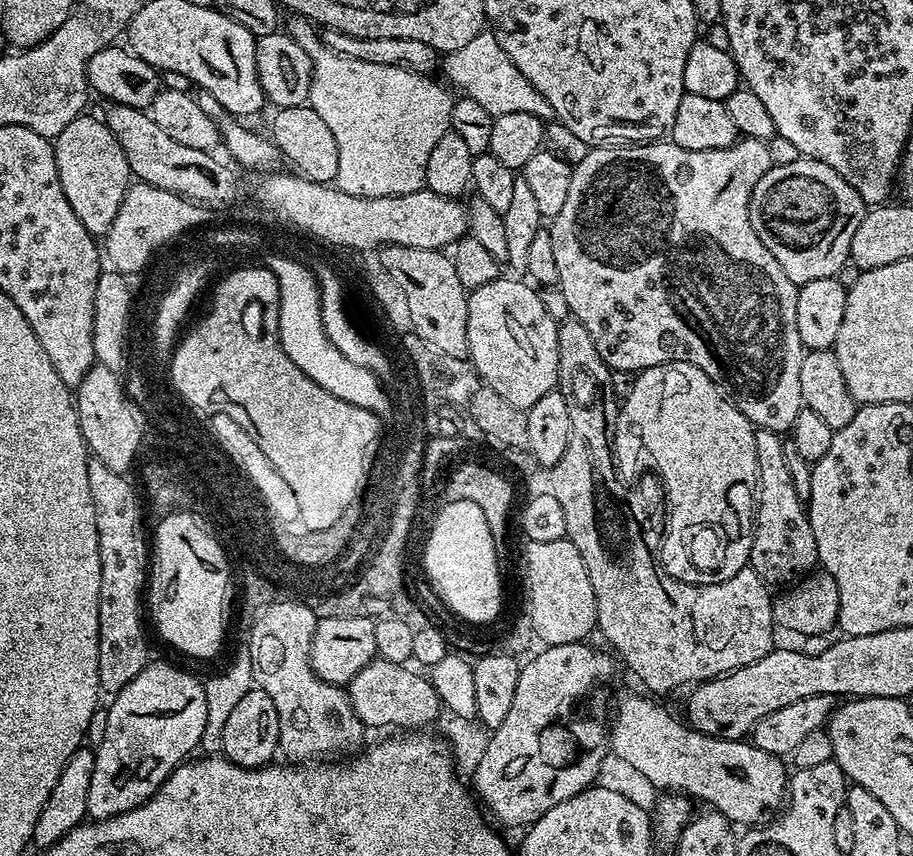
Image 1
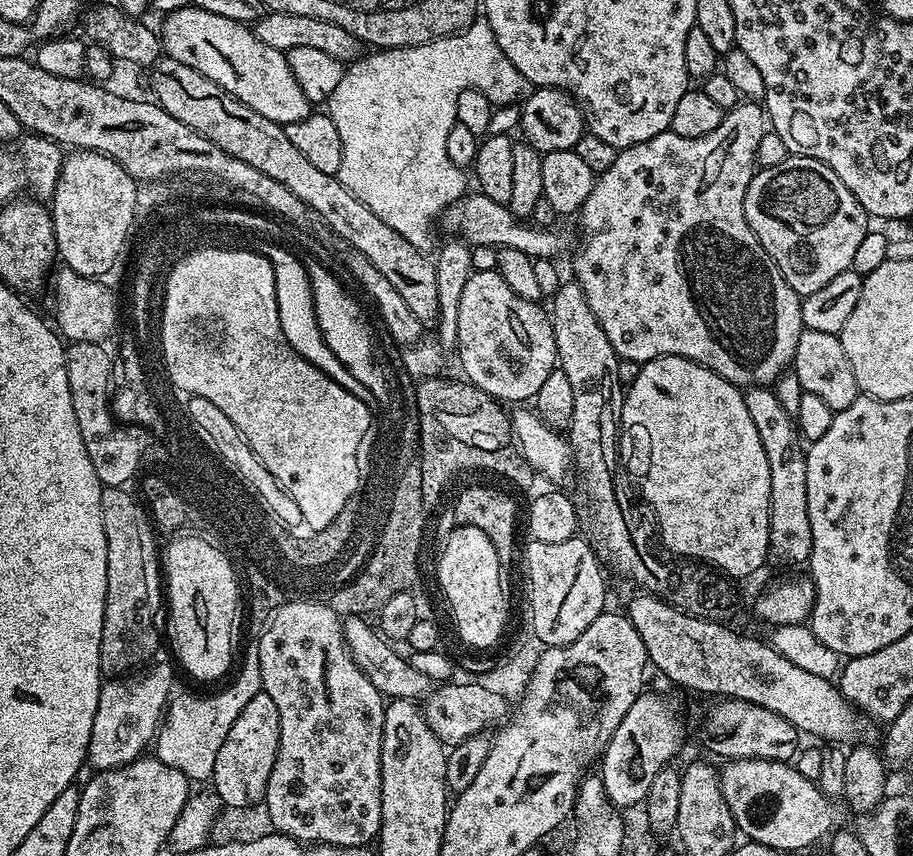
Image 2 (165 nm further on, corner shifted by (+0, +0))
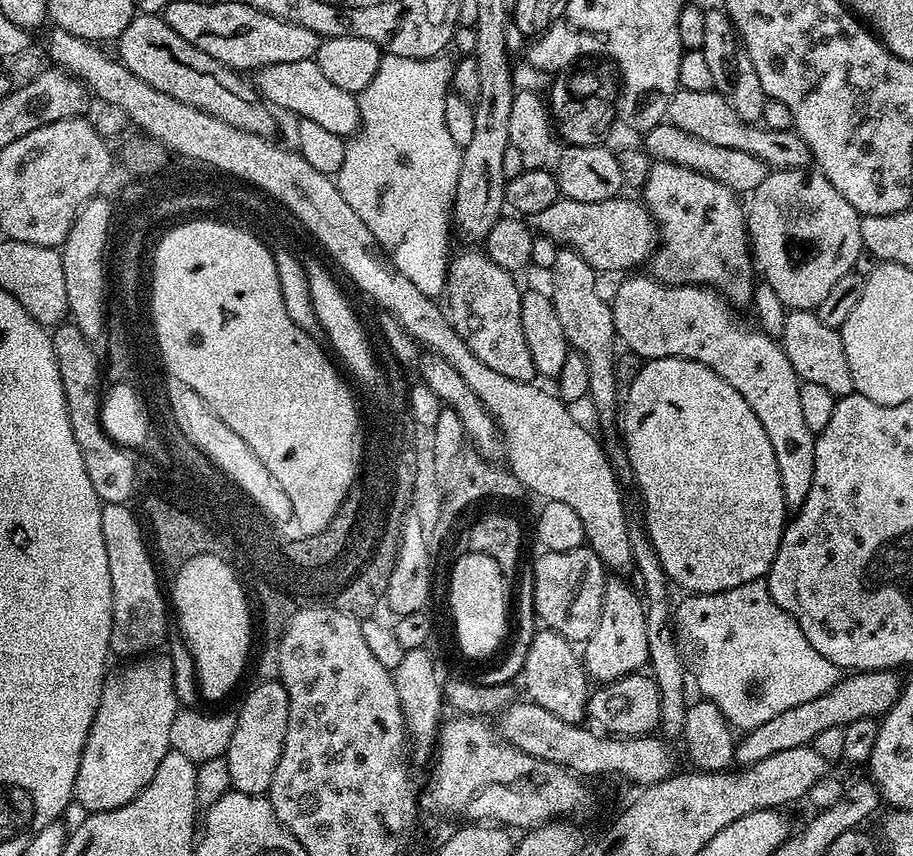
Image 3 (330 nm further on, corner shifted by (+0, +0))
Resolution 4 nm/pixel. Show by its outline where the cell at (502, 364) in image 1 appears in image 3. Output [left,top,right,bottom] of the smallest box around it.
[446,250,538,382]

